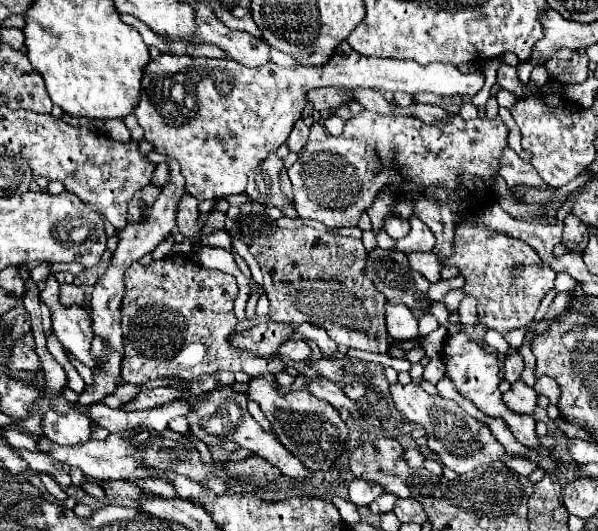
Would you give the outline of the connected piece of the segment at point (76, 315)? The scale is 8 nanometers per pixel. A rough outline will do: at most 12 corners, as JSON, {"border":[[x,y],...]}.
{"border":[[54,275],[40,293],[50,307],[54,331],[86,367],[100,361],[90,353],[90,315],[62,307]]}

